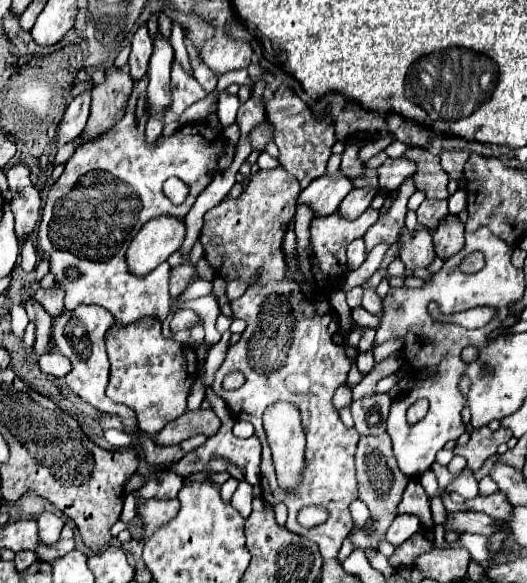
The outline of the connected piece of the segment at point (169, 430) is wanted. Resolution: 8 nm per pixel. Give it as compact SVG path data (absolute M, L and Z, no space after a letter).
M196 409L196 411L186 411L178 419L170 421L160 433L152 435L152 441L156 445L178 445L182 439L204 433L206 437L212 437L214 431L218 431L220 419L214 415L212 409Z

